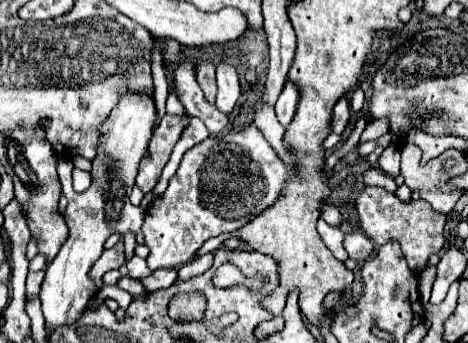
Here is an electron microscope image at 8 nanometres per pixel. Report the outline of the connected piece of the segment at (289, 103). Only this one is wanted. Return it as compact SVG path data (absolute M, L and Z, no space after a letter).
M286 82L274 110L276 110L276 116L278 116L278 122L286 128L290 124L290 120L294 118L294 110L296 110L296 104L298 104L298 90L294 88L292 82Z

